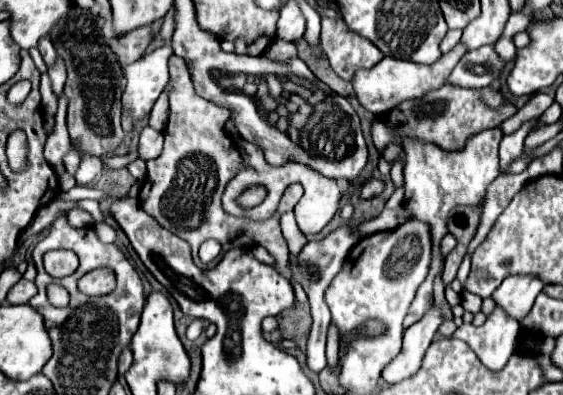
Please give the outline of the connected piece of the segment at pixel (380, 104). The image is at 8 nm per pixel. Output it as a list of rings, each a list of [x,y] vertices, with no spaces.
[[[457,44],[449,54],[443,54],[433,66],[421,66],[421,64],[411,64],[407,60],[395,60],[395,58],[383,58],[379,64],[373,68],[361,68],[353,76],[353,90],[363,108],[367,108],[373,114],[383,114],[391,110],[397,102],[409,100],[409,98],[419,98],[427,90],[435,90],[443,86],[459,58],[463,56],[463,44]]]

